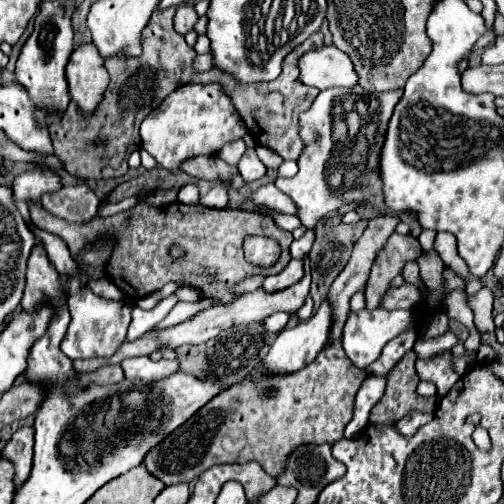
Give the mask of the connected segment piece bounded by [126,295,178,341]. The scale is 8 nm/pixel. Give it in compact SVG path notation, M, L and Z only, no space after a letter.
M170 295L166 299L162 299L154 309L150 311L142 311L140 307L132 307L132 323L128 327L128 335L126 339L128 341L134 341L138 337L142 337L144 333L152 331L168 313L170 309L178 303L178 297L176 295Z

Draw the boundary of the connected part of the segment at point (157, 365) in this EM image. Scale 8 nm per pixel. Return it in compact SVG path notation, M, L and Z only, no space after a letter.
M148 357L124 359L120 363L120 367L124 369L126 379L140 379L140 381L148 381L148 383L158 383L160 379L166 379L168 375L172 375L179 369L176 360L152 361Z

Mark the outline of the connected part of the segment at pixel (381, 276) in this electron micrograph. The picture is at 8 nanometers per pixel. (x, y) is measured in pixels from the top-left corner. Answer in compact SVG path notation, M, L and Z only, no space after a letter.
M392 233L388 237L386 245L382 247L382 251L378 253L378 257L372 263L370 279L368 279L368 285L364 289L364 293L366 293L366 307L368 309L378 307L380 297L386 293L388 283L398 275L398 271L402 269L404 261L418 259L420 253L422 253L420 243L412 235Z

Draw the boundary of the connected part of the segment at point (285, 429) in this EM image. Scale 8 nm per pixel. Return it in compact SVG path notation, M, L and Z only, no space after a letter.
M340 341L322 349L314 363L310 363L308 367L304 367L304 371L298 371L294 375L274 375L272 379L246 377L242 383L232 385L220 395L216 395L212 403L204 405L196 415L192 415L192 419L188 419L188 423L184 423L184 427L178 427L172 435L168 435L168 439L160 441L158 447L152 447L152 451L148 451L148 455L144 457L144 467L152 471L152 475L156 475L156 479L160 479L164 485L174 485L182 481L190 483L192 479L200 477L208 467L218 463L256 461L266 469L268 475L278 477L284 471L288 455L298 445L336 443L344 437L344 427L352 419L356 391L360 389L364 379L366 373L348 361Z

